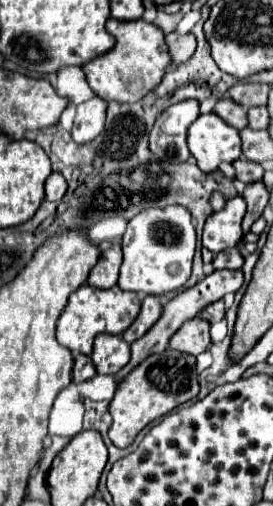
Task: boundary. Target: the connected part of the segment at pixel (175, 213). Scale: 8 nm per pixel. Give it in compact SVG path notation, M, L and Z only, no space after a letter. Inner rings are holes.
M155 207L141 211L129 221L123 235L123 265L119 273L119 287L135 291L137 295L165 295L183 287L191 275L195 253L195 225L185 207Z

